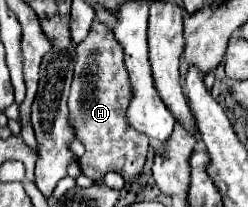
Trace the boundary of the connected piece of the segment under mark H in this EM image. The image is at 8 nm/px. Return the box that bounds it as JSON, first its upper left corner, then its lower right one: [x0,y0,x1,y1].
[69,22,149,182]

